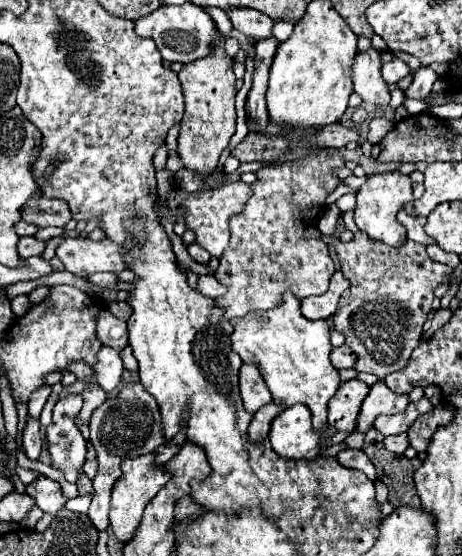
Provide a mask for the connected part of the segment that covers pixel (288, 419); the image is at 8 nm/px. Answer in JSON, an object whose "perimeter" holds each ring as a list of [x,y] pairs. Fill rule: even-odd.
{"perimeter":[[[293,405],[273,421],[269,441],[285,459],[315,459],[327,447],[325,441],[335,433],[333,425],[327,425],[323,433],[317,433],[311,425],[311,411],[307,405]]]}

